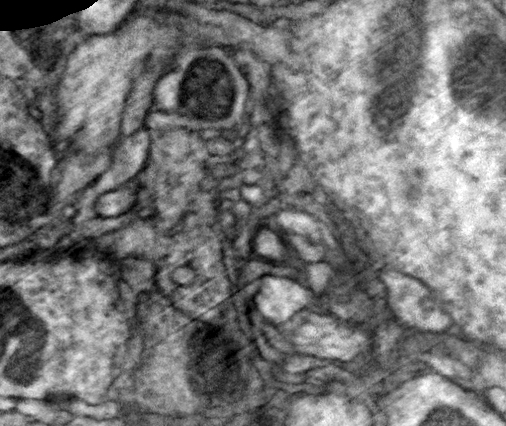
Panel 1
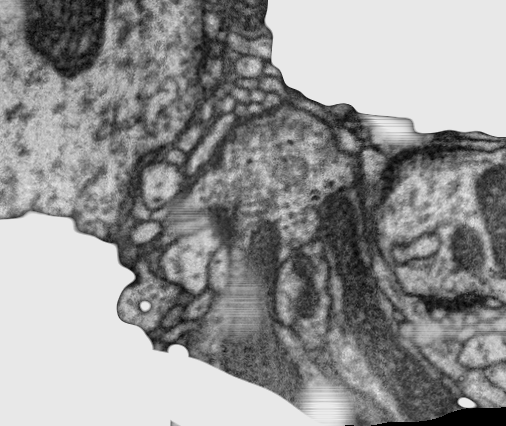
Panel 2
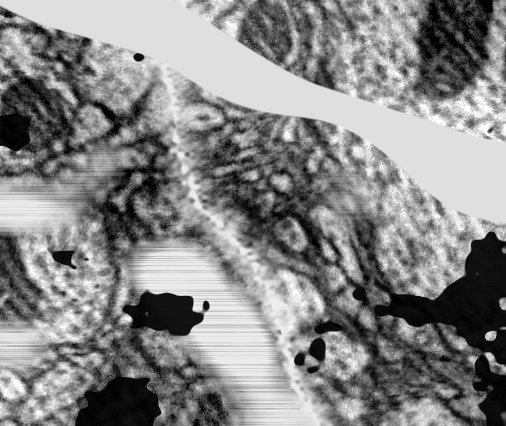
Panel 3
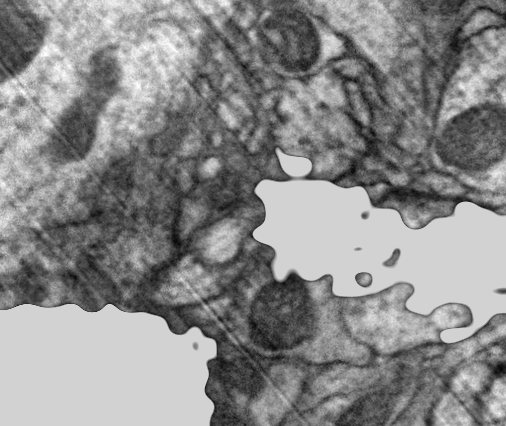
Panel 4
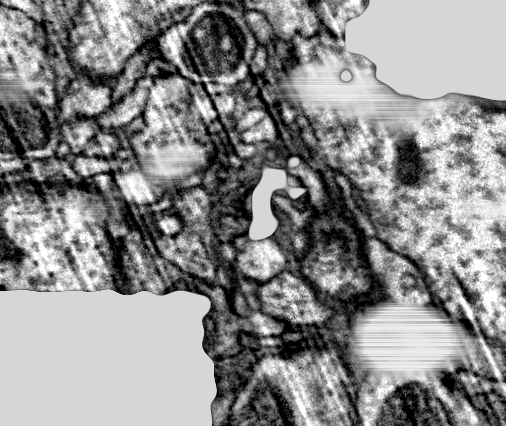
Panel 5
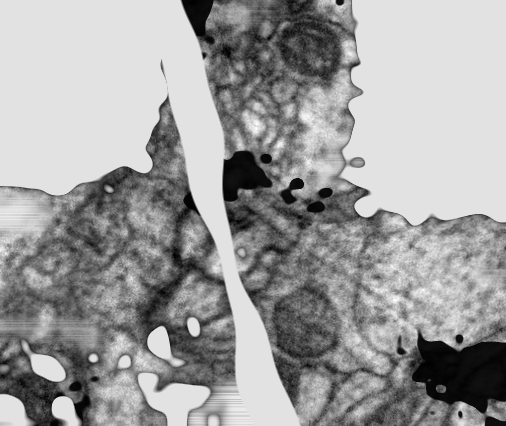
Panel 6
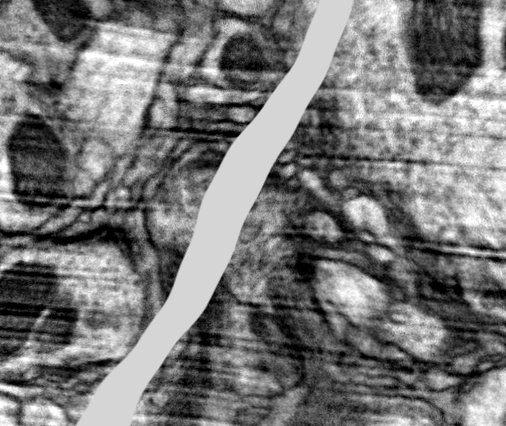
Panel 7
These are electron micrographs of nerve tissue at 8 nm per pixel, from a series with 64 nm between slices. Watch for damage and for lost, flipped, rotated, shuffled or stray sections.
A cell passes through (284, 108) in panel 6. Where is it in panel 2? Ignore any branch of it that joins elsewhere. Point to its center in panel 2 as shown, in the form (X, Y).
(246, 66)

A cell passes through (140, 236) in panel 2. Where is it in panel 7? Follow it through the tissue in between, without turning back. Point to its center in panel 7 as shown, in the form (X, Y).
(380, 255)

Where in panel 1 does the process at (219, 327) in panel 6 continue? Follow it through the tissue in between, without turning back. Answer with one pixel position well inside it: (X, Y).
(296, 363)

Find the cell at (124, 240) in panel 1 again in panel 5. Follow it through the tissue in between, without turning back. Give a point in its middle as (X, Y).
(133, 188)

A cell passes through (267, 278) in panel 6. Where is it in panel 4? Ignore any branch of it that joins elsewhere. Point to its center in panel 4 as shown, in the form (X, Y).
(233, 272)

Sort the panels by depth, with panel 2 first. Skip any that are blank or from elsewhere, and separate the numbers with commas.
2, 7, 3, 1, 5, 4, 6

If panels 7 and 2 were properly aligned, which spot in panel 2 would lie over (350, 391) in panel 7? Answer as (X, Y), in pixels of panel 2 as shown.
(234, 336)

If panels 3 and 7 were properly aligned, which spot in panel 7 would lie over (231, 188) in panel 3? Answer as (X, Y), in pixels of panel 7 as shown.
(270, 184)

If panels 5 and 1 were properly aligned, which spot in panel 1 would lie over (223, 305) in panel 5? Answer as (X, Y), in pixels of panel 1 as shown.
(246, 349)

